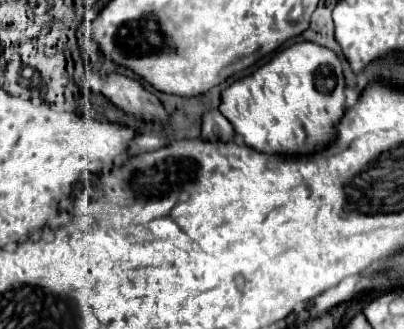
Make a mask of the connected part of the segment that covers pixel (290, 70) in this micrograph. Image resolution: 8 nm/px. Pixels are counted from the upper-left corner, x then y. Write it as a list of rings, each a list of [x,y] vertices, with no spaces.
[[[314,41],[278,51],[270,63],[222,91],[220,111],[246,145],[262,153],[310,153],[334,139],[334,123],[344,113],[344,73],[340,57]]]

